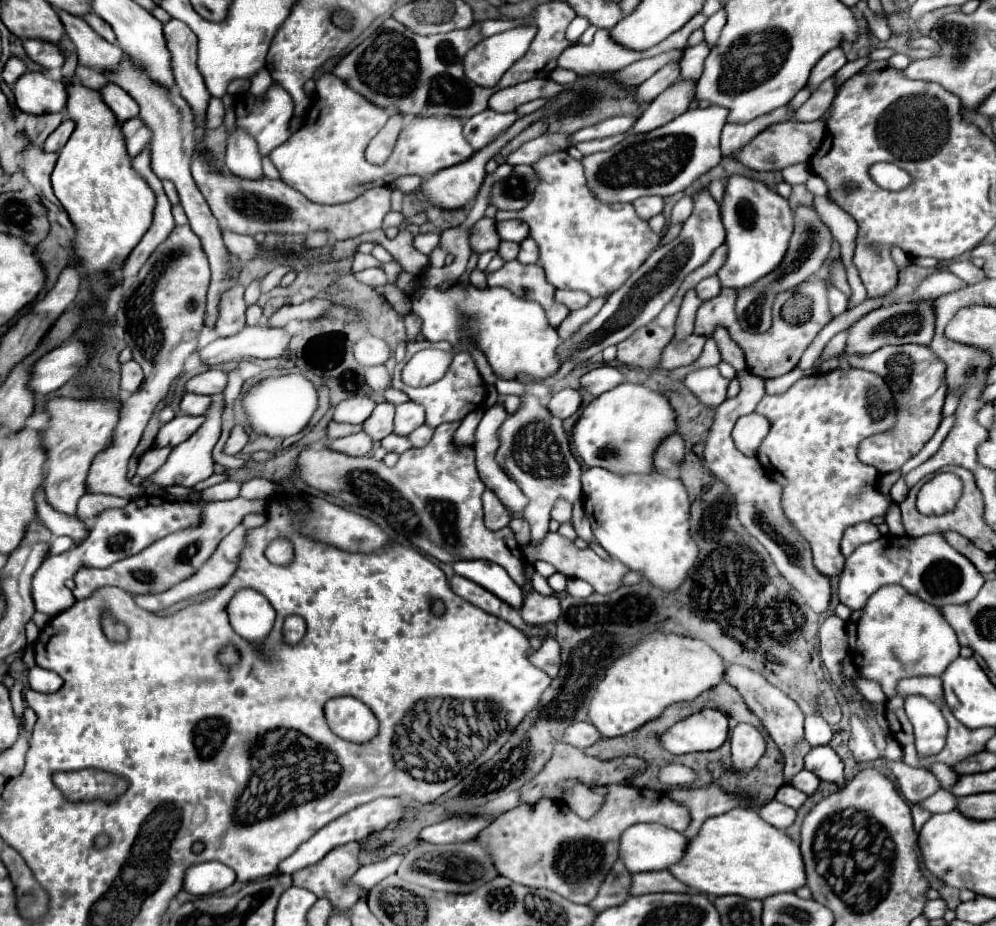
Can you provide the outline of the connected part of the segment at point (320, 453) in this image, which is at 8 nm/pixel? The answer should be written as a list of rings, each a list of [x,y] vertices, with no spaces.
[[[459,422],[437,426],[427,446],[403,452],[393,468],[387,468],[373,456],[347,456],[329,448],[307,446],[297,456],[293,474],[303,484],[341,498],[347,506],[377,510],[397,534],[439,562],[489,560],[503,566],[519,586],[525,586],[525,558],[521,556],[513,530],[503,528],[493,532],[483,524],[481,494],[485,492],[485,484],[475,468],[475,452],[453,446],[457,426]]]

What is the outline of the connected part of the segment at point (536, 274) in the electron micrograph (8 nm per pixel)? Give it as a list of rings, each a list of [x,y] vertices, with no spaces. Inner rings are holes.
[[[517,260],[505,262],[503,268],[499,268],[497,272],[487,274],[487,284],[507,288],[509,292],[513,292],[519,298],[539,302],[545,308],[549,324],[553,324],[555,328],[569,314],[567,306],[555,302],[555,298],[553,298],[555,288],[545,280],[545,272],[539,264],[525,266]]]

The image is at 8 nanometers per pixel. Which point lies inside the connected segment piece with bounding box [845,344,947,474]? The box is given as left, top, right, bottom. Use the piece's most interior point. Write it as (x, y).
(917, 377)

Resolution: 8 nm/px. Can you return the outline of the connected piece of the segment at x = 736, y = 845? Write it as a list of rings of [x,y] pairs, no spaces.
[[[735,808],[729,814],[709,818],[701,832],[689,840],[683,860],[669,868],[669,872],[701,894],[737,894],[755,900],[765,900],[779,892],[795,892],[807,882],[799,844],[747,808]]]

